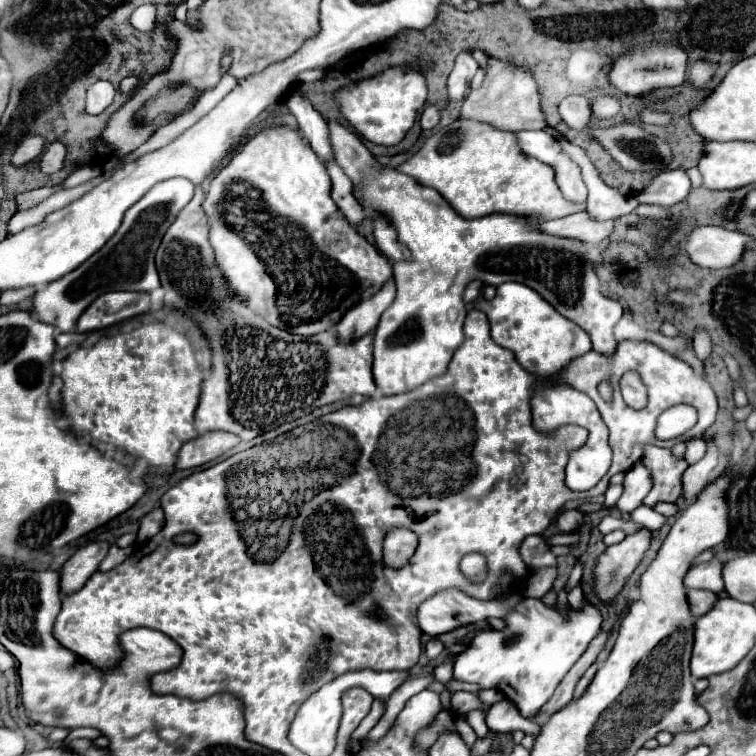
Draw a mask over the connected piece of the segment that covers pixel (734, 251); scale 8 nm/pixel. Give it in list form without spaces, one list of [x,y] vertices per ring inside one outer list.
[[[697,226],[687,234],[683,248],[695,264],[719,270],[735,264],[749,240],[741,232],[731,232],[721,226]]]

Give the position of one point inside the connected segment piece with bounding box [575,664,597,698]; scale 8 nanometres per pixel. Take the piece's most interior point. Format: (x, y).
(586, 678)

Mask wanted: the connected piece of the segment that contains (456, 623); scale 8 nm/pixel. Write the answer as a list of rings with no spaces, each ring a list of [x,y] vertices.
[[[449,588],[449,590],[441,590],[437,594],[433,594],[431,598],[427,598],[419,610],[417,610],[417,624],[421,628],[423,634],[429,636],[437,636],[443,632],[451,632],[453,628],[471,624],[471,622],[479,622],[485,618],[503,618],[509,610],[515,607],[521,597],[511,594],[507,598],[501,600],[483,601],[475,600],[471,596],[467,596],[465,592],[461,592],[459,588]]]

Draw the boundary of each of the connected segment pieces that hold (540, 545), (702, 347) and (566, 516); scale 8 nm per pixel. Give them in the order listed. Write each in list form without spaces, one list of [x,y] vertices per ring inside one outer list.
[[[527,536],[521,542],[521,558],[531,568],[543,568],[543,566],[557,566],[555,554],[551,554],[549,546],[545,544],[543,536]]]
[[[697,330],[693,336],[693,346],[695,346],[695,354],[705,360],[711,352],[711,338],[707,334],[707,330]]]
[[[565,510],[557,516],[557,528],[561,532],[575,532],[581,526],[583,514],[579,510]]]

